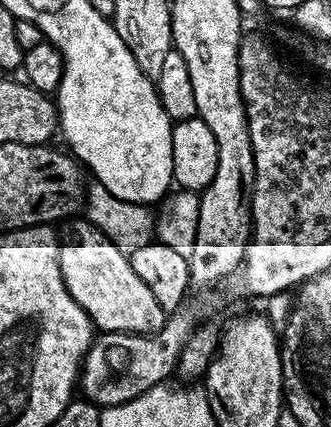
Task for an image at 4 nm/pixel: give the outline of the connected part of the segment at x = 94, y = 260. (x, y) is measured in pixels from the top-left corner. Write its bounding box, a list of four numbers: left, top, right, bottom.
[57,219,167,336]

